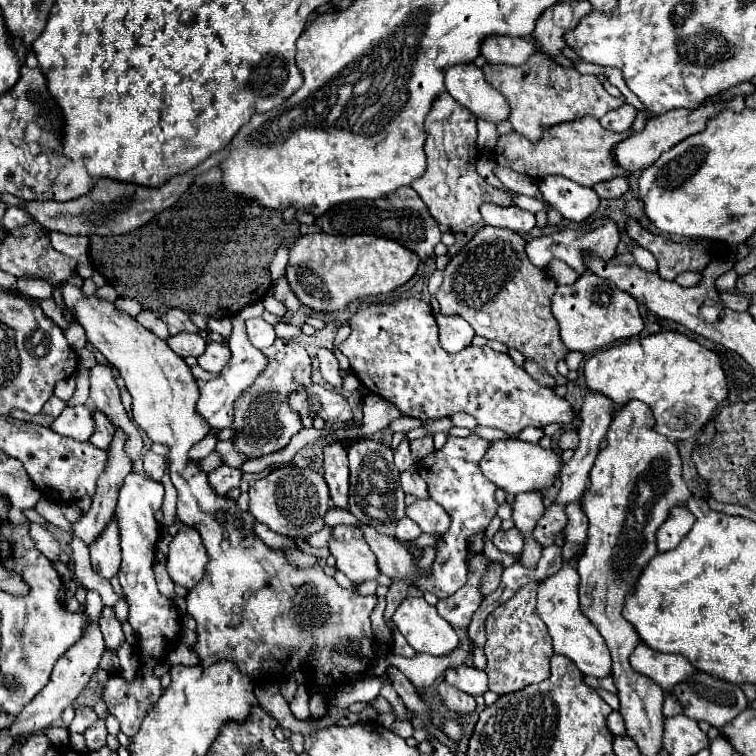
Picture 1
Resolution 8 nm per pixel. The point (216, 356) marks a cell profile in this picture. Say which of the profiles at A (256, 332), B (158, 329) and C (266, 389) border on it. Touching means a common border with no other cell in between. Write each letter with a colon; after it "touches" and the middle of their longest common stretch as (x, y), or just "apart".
A: apart
B: apart
C: apart

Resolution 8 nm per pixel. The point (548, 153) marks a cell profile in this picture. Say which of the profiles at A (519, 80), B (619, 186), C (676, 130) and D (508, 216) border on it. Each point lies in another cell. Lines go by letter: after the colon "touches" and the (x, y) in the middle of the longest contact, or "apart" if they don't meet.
A: touches (552, 126)
B: touches (609, 179)
C: touches (624, 140)
D: apart

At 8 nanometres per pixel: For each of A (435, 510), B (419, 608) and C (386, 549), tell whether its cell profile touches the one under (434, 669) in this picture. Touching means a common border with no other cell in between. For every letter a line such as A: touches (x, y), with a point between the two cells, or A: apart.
A: apart
B: touches (438, 655)
C: apart

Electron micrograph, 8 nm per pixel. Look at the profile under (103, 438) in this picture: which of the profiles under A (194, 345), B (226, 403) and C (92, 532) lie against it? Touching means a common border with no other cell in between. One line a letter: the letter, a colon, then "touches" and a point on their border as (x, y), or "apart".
A: apart
B: apart
C: touches (112, 440)

